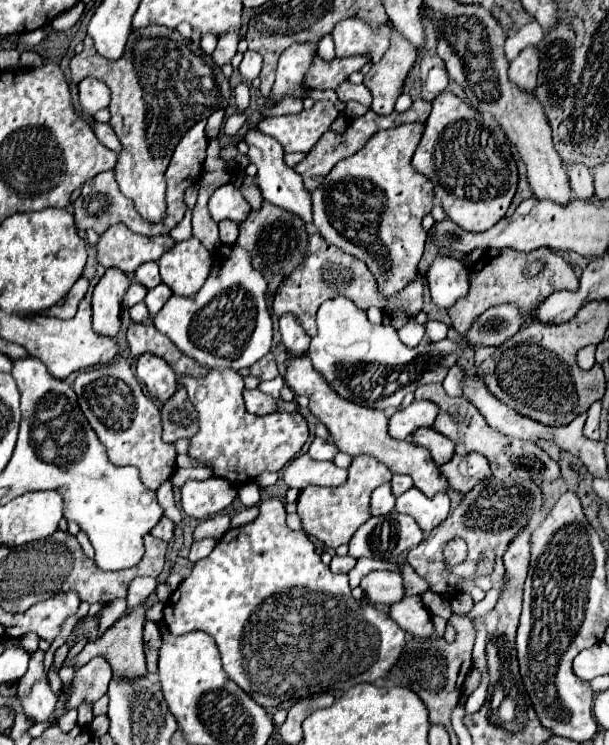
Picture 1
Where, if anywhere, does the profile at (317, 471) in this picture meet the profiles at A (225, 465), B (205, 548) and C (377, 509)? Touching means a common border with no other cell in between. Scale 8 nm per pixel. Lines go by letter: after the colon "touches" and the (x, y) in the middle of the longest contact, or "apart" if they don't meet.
A: touches (288, 462)
B: apart
C: apart

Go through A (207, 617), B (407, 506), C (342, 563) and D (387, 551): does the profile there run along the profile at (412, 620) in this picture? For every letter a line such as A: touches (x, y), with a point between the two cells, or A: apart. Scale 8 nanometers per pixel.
A: touches (399, 625)
B: apart
C: apart
D: apart

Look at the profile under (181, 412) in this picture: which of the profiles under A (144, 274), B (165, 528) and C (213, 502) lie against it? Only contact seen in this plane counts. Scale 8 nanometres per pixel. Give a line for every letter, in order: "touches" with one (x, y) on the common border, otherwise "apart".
A: apart
B: apart
C: apart

